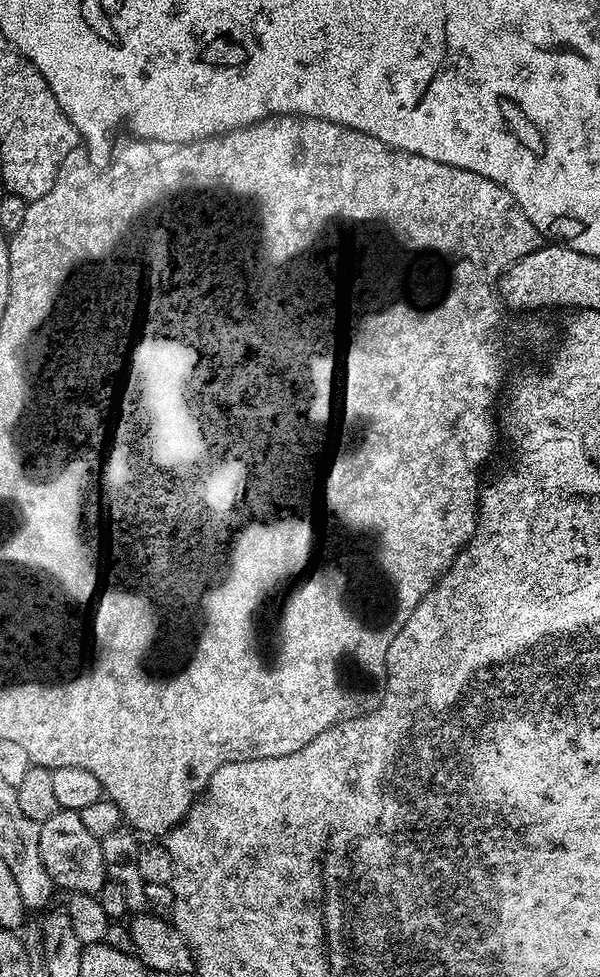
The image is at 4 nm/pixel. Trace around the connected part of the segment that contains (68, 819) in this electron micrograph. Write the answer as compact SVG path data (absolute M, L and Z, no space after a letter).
M61 810L49 820L43 821L40 824L40 849L42 866L46 866L46 874L50 874L52 883L57 889L66 888L66 892L70 894L99 893L106 879L100 840L94 834L90 834L90 830L86 830L79 812Z

